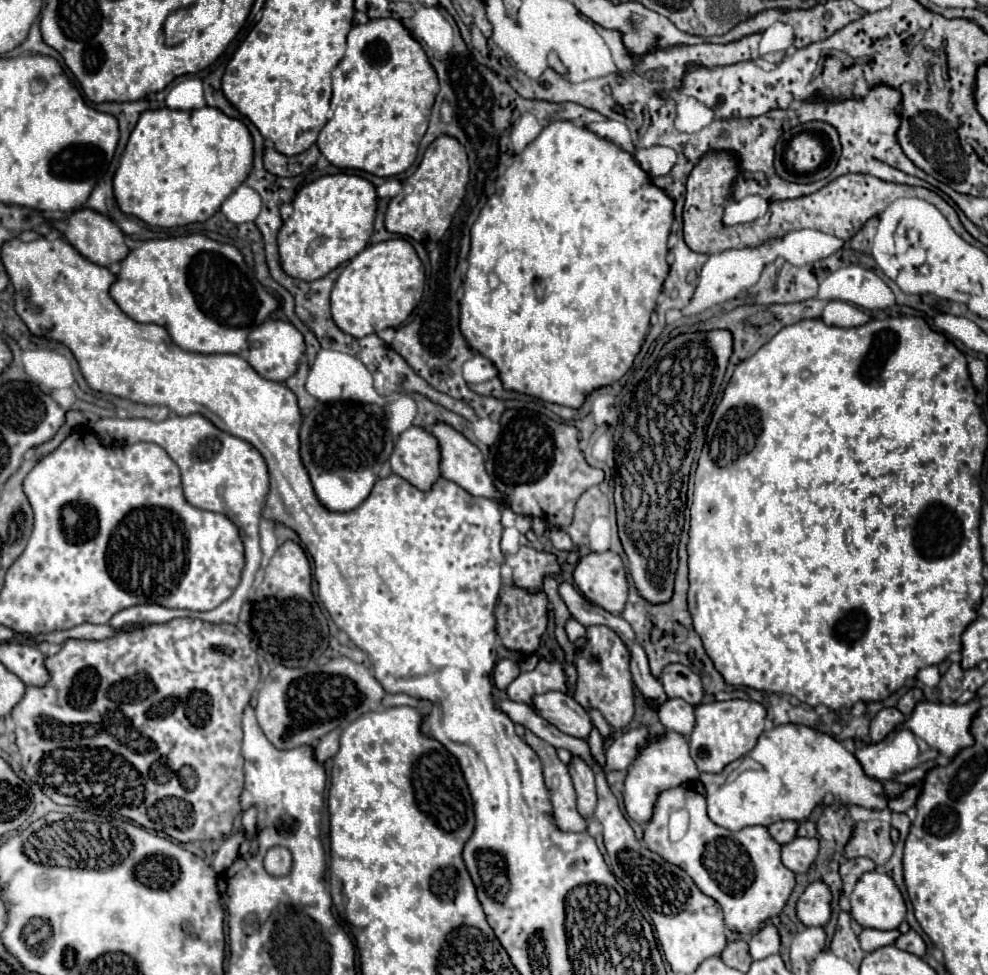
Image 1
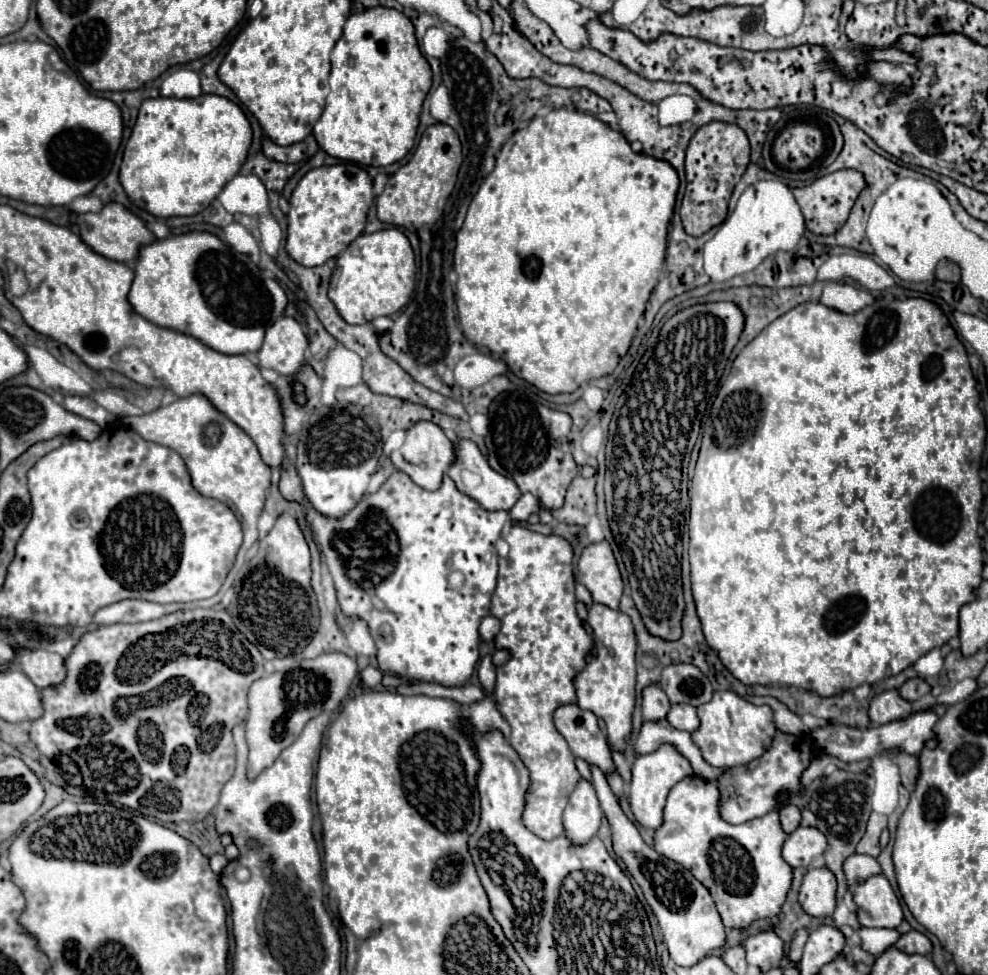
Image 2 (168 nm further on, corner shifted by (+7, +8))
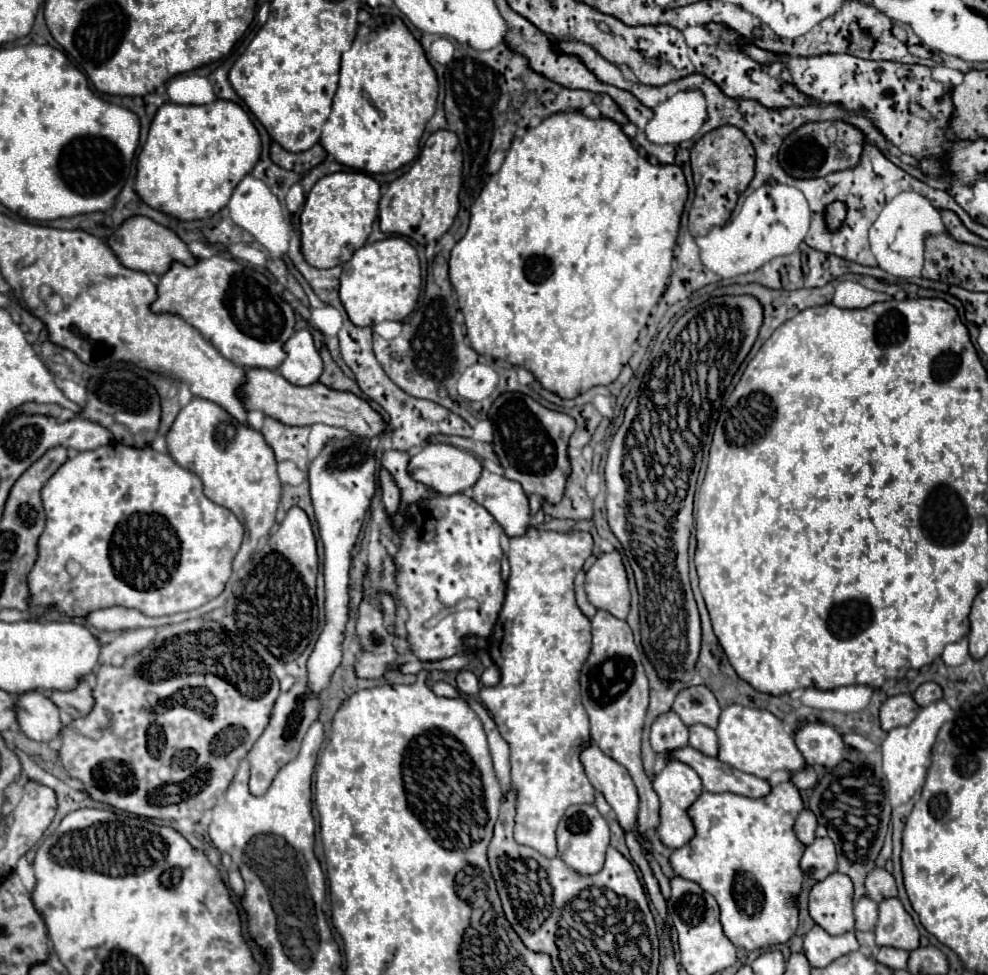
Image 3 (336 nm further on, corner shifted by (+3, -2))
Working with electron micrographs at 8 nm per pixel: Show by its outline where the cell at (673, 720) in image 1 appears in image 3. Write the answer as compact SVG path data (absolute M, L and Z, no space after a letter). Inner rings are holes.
M691 726L689 728L689 746L701 750L707 756L717 756L717 734L709 726Z

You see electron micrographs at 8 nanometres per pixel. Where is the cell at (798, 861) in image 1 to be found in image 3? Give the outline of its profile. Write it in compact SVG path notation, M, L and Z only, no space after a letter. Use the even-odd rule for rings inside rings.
M815 838L815 842L805 848L801 870L813 880L823 880L837 870L837 852L831 838Z

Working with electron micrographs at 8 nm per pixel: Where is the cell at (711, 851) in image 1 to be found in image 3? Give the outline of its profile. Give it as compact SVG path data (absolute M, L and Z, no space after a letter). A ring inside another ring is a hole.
M781 782L773 786L767 798L747 798L731 792L701 792L699 798L687 808L687 814L695 826L695 836L685 846L671 852L671 868L681 878L697 882L717 900L721 908L723 932L739 948L759 950L781 944L787 942L797 930L799 908L791 906L791 894L801 892L803 872L799 868L799 858L803 856L805 846L797 840L793 824L801 810L803 800L799 796L799 790L791 782Z

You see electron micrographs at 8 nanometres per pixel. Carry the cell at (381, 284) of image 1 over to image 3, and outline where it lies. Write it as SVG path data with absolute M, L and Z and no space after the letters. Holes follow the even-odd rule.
M391 236L385 240L379 240L375 244L365 244L363 248L355 250L353 258L349 262L343 264L343 272L341 272L341 290L339 290L339 298L347 310L349 320L355 326L377 326L385 320L395 320L401 322L417 304L419 292L421 292L421 268L419 268L419 258L415 248L411 246L405 238L401 236Z

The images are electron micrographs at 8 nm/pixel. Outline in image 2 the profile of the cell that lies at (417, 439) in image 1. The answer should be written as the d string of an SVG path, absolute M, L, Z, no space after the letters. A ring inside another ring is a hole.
M417 422L413 428L407 430L407 440L399 448L399 452L395 450L391 454L391 462L395 464L397 470L409 474L409 478L415 484L423 486L425 490L437 490L441 486L443 474L455 462L455 446L437 424L433 424L433 422Z

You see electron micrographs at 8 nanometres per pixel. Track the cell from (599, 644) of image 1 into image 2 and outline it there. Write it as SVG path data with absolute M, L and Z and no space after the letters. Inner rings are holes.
M591 604L587 624L595 636L595 662L589 662L575 678L577 704L583 710L593 712L605 720L607 738L613 750L625 752L627 738L631 734L633 710L635 710L635 632L631 618L619 610L611 610L605 604Z

